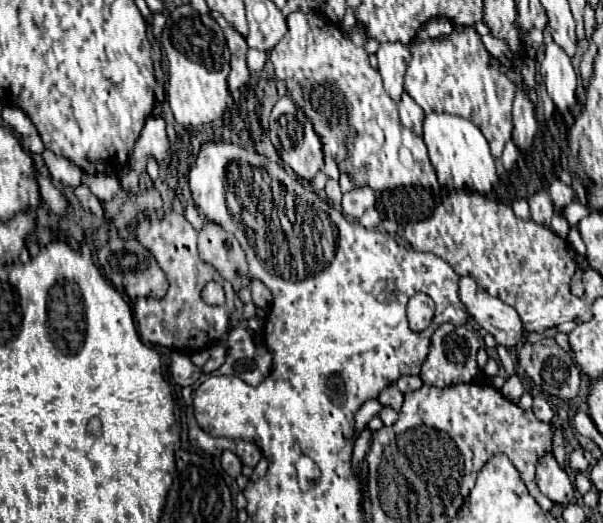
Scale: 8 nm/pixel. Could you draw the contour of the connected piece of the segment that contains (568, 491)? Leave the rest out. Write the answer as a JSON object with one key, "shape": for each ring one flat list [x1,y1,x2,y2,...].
{"shape":[[551,454,539,460,537,486,545,496,549,496,559,506,565,506,573,500,575,486,571,484,569,476,565,474,563,468,559,468,559,464]]}

